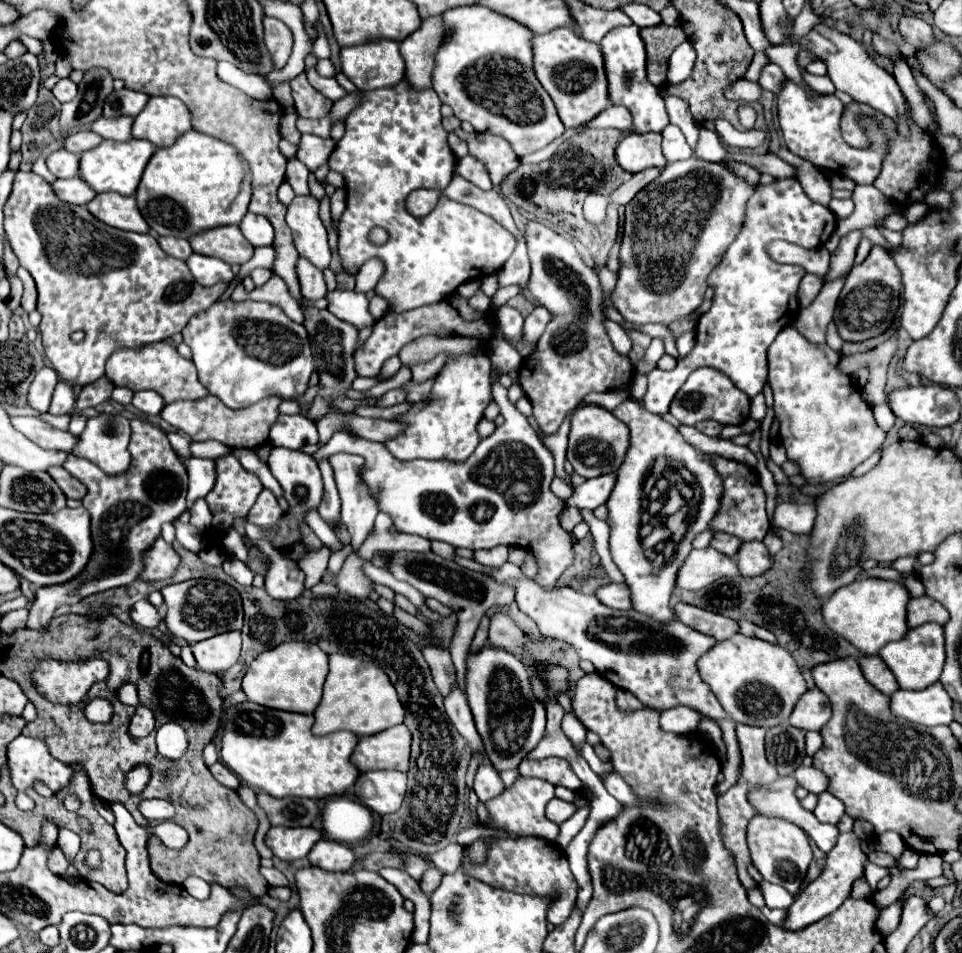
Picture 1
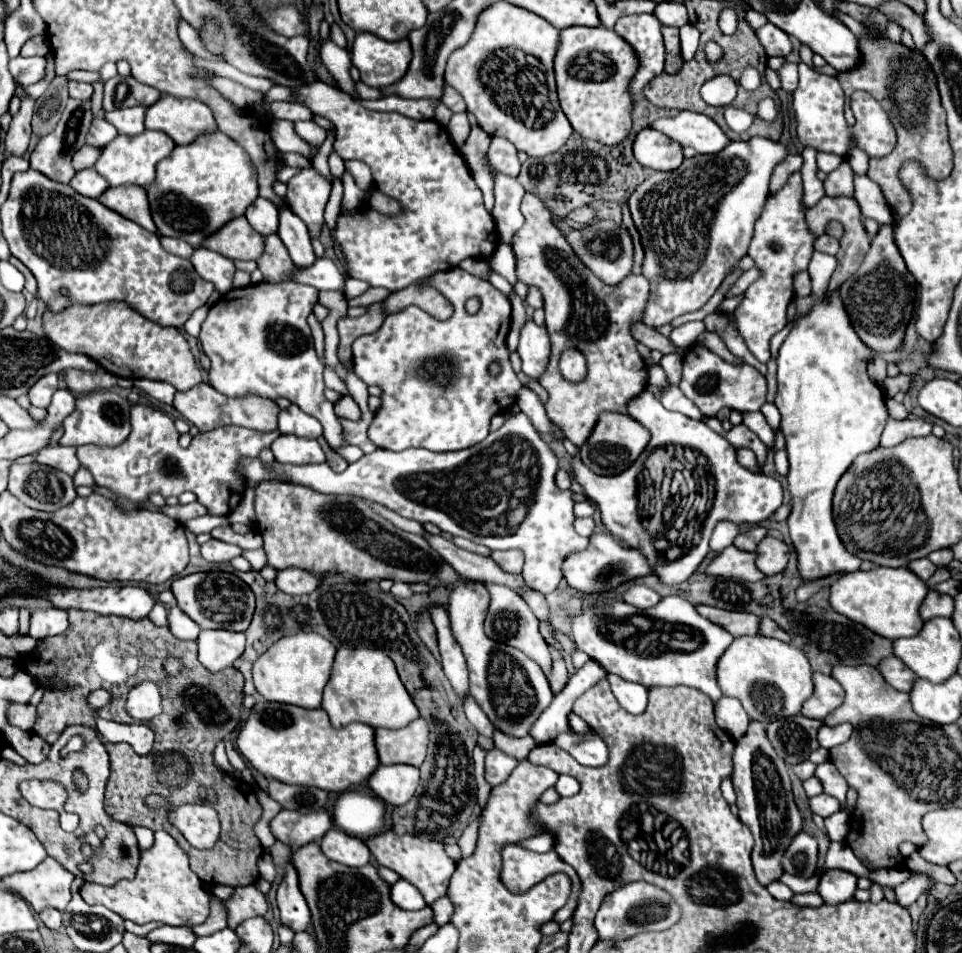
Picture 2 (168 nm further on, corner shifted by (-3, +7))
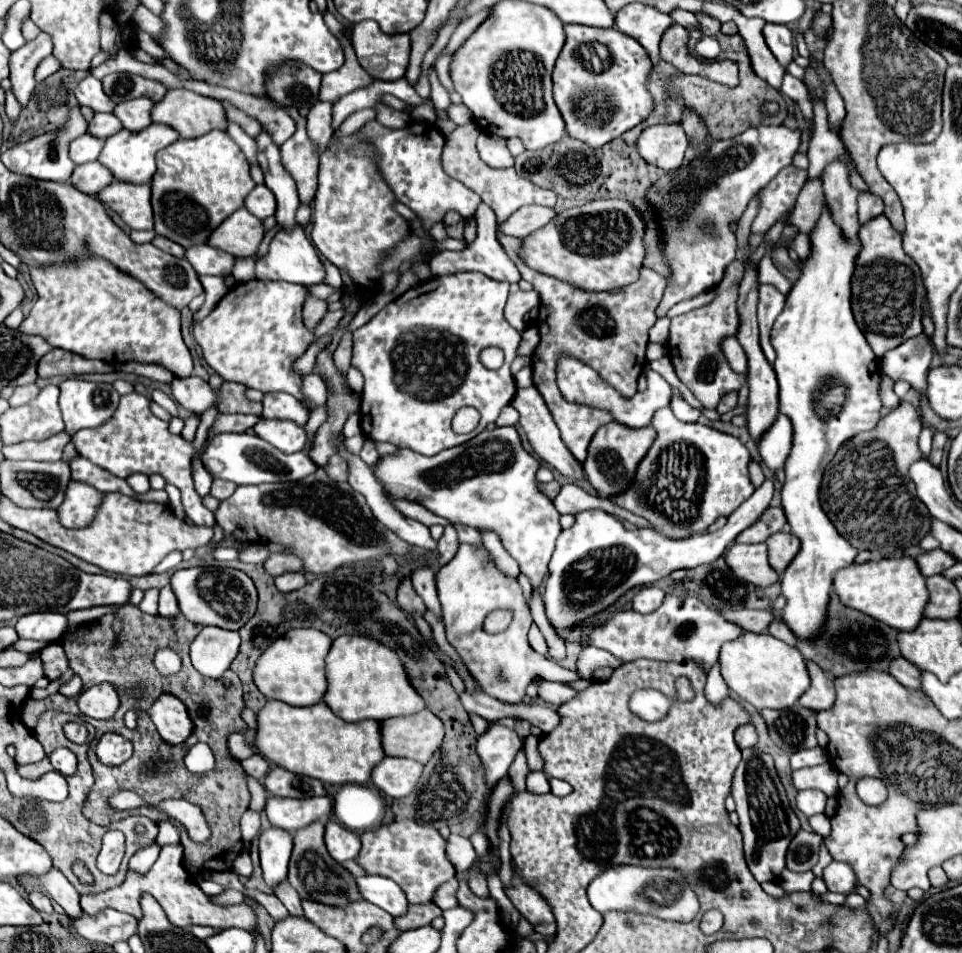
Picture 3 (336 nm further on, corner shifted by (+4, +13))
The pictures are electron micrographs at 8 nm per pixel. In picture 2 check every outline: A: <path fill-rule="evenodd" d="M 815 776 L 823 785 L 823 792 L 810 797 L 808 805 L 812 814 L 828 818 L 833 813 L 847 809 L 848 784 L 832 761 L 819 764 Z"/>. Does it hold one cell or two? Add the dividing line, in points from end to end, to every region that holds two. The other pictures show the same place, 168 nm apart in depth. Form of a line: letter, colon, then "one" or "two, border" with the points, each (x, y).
A: two, border (823, 792), (834, 796), (838, 800), (841, 809)

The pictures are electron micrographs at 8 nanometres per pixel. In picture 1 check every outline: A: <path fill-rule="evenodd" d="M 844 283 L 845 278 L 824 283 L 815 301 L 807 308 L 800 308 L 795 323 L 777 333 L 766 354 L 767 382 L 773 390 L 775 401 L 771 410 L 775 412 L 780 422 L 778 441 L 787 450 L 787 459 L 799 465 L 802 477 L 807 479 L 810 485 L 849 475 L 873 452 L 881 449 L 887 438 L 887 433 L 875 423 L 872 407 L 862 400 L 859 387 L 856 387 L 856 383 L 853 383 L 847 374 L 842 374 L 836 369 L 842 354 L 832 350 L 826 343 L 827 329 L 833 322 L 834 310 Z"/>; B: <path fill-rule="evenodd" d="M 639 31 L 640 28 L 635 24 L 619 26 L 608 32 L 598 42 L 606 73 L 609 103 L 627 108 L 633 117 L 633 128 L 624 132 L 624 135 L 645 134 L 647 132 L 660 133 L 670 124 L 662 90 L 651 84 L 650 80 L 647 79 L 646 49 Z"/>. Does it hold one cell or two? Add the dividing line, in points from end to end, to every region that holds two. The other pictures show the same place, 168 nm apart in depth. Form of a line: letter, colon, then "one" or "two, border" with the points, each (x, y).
A: two, border (791, 325), (811, 343), (825, 343)
B: one

